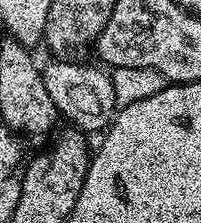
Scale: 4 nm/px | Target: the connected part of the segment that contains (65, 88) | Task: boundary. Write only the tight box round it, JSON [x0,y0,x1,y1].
[41,58,117,134]

